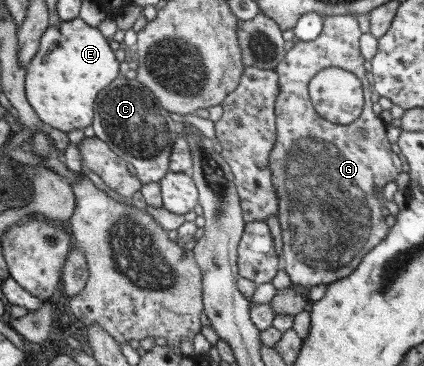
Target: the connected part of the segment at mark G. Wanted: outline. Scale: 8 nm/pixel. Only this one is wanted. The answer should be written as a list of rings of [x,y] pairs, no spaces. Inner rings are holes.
[[[326,16],[320,35],[312,41],[300,40],[294,44],[274,69],[279,75],[279,94],[275,103],[277,136],[275,146],[270,152],[269,164],[279,199],[277,218],[281,223],[283,241],[281,267],[288,273],[291,283],[304,291],[312,286],[330,284],[348,277],[358,267],[362,258],[388,235],[391,228],[382,215],[383,202],[374,196],[373,187],[384,187],[389,181],[395,181],[402,173],[402,161],[392,150],[390,140],[386,138],[386,124],[372,110],[372,84],[366,78],[365,59],[360,53],[360,35],[362,30],[354,16]],[[329,67],[338,67],[354,73],[363,86],[363,112],[356,121],[348,125],[326,121],[317,114],[311,104],[309,83],[319,71]]]

